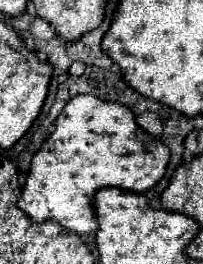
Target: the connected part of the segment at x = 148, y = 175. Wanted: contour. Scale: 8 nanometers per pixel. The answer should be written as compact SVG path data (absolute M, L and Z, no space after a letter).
M76 95L66 103L56 119L56 129L34 155L18 207L32 221L56 219L76 235L96 233L96 191L102 187L122 187L146 193L164 177L168 159L168 147L158 137L140 129L128 107L102 101L94 95Z

